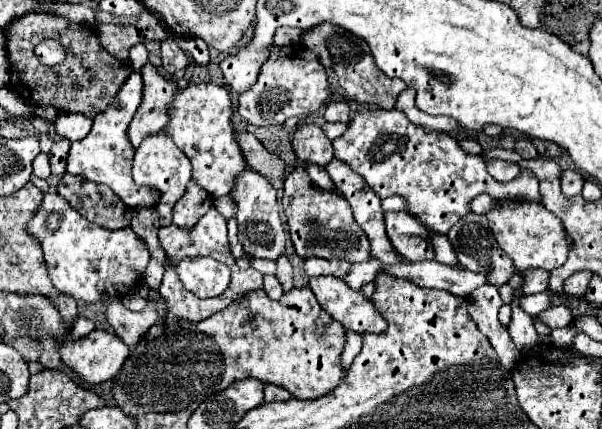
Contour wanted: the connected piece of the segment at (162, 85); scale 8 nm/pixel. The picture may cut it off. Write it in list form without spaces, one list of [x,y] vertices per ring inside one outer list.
[[[150,62],[142,66],[140,74],[144,80],[142,104],[128,128],[128,136],[134,148],[138,148],[146,136],[160,132],[168,124],[168,104],[170,100],[174,100],[174,92],[178,90],[178,84],[164,78]]]

